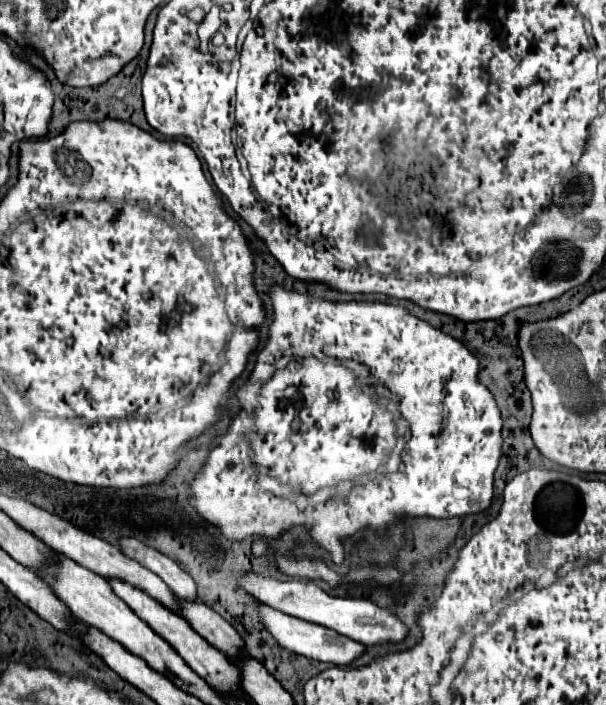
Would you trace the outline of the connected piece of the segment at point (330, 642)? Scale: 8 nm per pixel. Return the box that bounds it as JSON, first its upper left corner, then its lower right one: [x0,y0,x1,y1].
[259,607,367,665]

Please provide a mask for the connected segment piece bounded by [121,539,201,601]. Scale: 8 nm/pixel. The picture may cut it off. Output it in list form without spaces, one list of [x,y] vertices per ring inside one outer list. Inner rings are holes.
[[[123,539],[121,543],[121,551],[125,555],[131,555],[135,561],[139,561],[143,567],[151,569],[153,573],[157,573],[179,599],[193,599],[193,601],[201,601],[197,595],[197,587],[191,579],[189,573],[185,573],[181,567],[177,567],[175,561],[167,559],[165,555],[161,555],[159,551],[139,543],[137,539]]]

